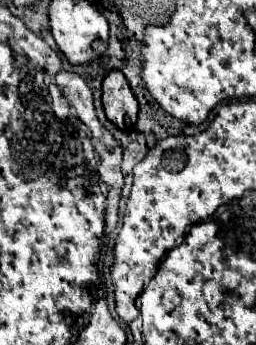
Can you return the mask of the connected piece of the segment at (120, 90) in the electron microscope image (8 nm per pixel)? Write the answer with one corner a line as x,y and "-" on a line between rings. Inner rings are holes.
110,71
102,81
102,103
106,117
118,127
128,129
136,123
138,115
138,101
122,75
122,71

